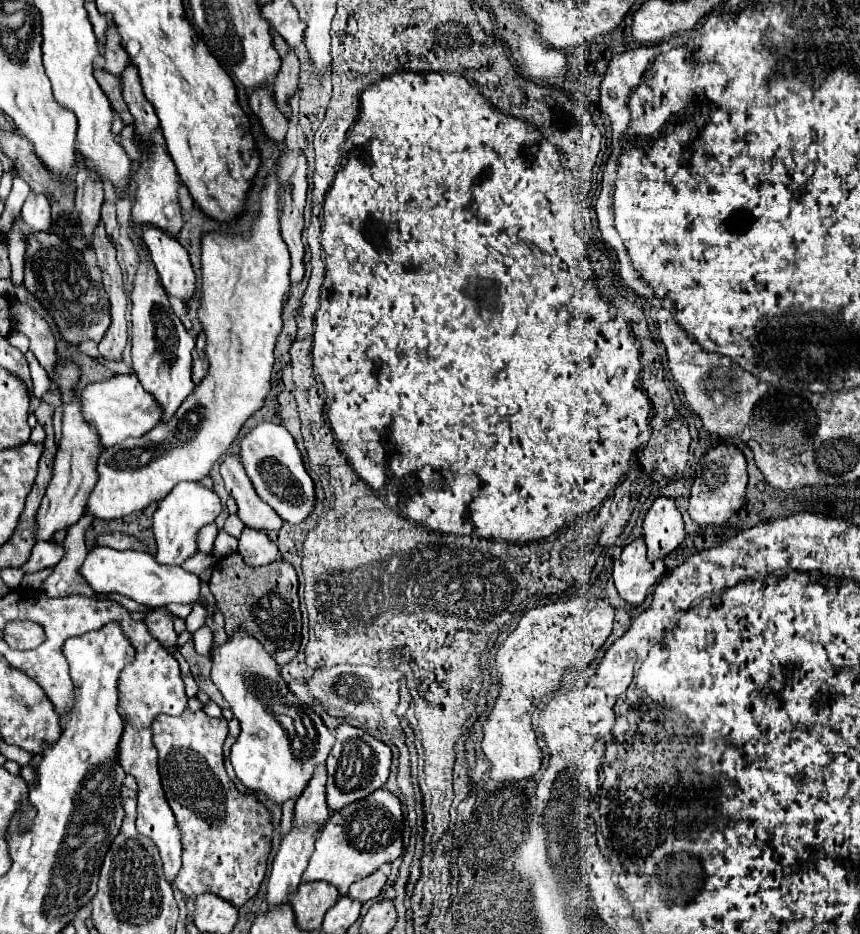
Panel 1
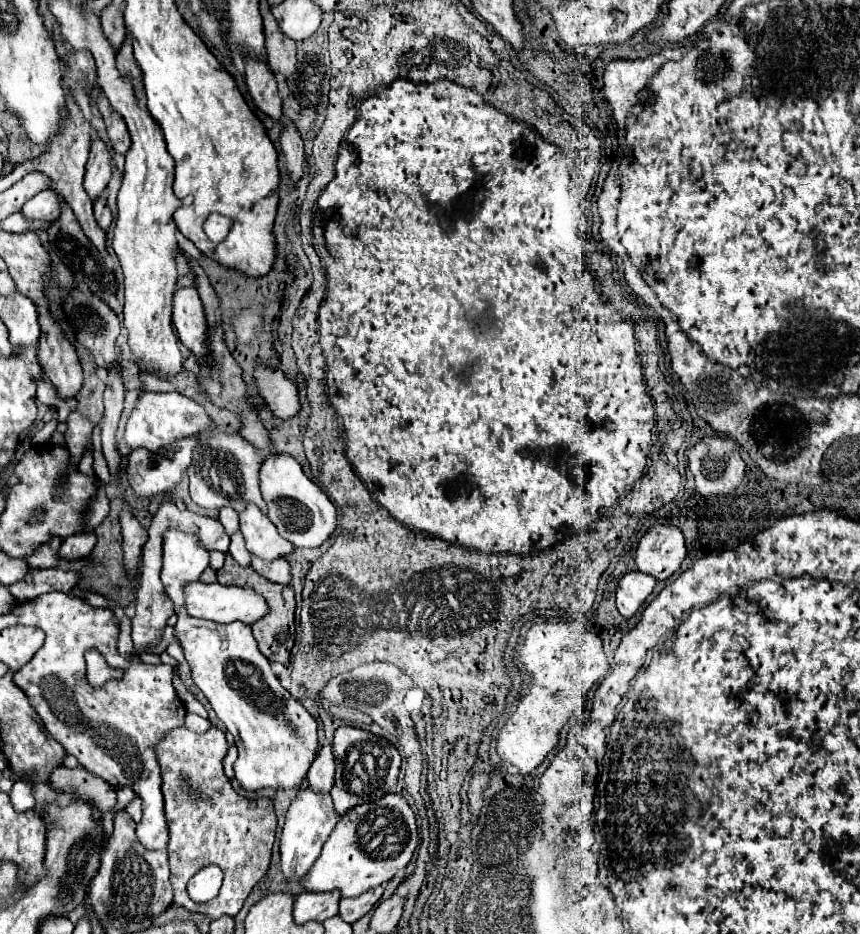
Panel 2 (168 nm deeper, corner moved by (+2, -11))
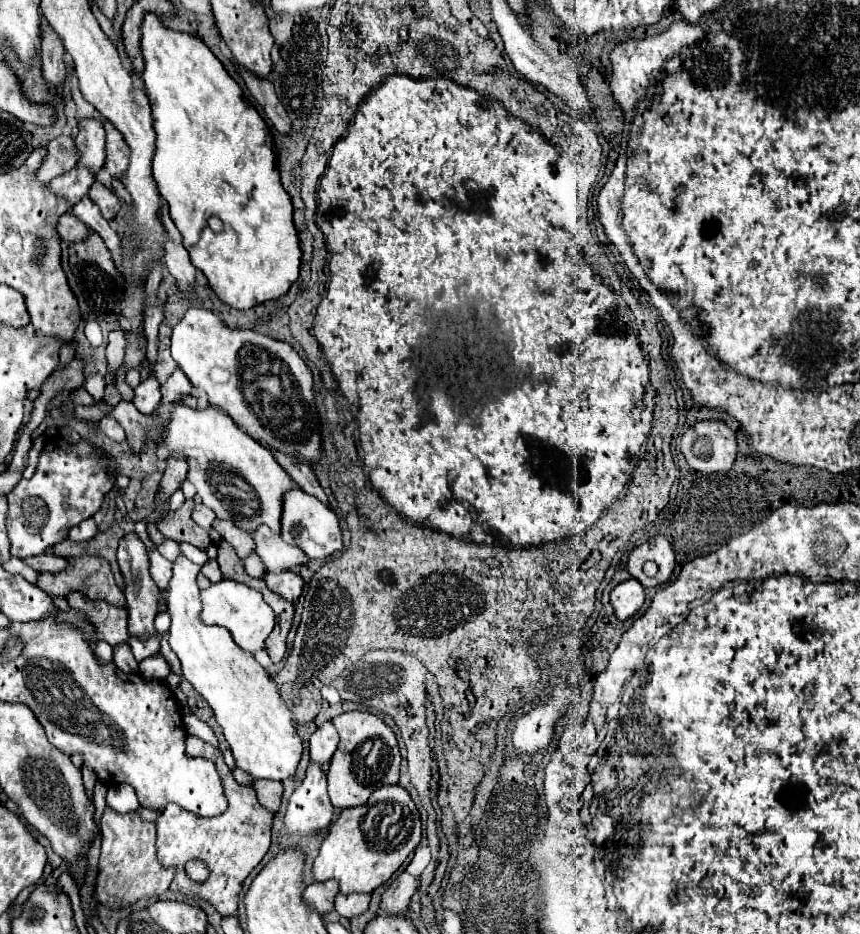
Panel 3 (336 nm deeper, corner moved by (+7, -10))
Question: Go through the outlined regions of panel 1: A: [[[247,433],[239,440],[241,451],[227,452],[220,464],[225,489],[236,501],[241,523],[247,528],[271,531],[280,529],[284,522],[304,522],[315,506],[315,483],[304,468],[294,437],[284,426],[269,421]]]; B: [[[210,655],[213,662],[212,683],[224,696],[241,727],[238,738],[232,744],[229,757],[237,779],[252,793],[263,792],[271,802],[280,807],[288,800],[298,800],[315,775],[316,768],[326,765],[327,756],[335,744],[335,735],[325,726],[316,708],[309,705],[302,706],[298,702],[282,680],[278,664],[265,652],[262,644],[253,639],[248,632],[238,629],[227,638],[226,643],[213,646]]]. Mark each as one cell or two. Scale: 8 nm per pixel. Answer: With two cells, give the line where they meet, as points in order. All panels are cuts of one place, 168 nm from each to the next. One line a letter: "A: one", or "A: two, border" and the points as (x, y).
A: two, border (239, 452), (241, 464), (255, 493), (284, 521)
B: one

